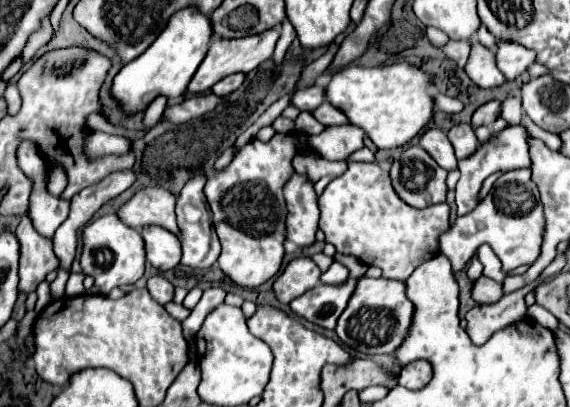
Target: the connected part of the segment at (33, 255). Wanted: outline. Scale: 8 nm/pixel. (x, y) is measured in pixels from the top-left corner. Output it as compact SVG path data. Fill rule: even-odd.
M28 215L22 217L16 237L20 241L20 291L30 293L50 271L60 267L60 261L52 251L52 241L34 229Z

